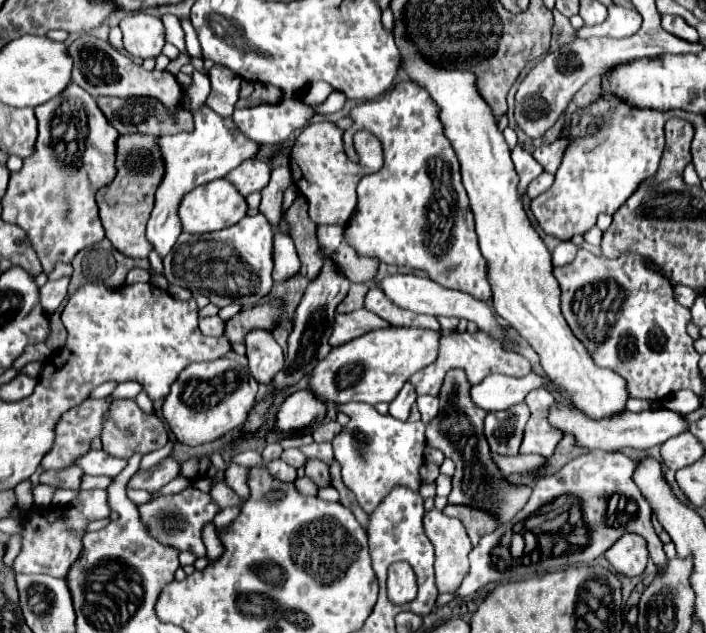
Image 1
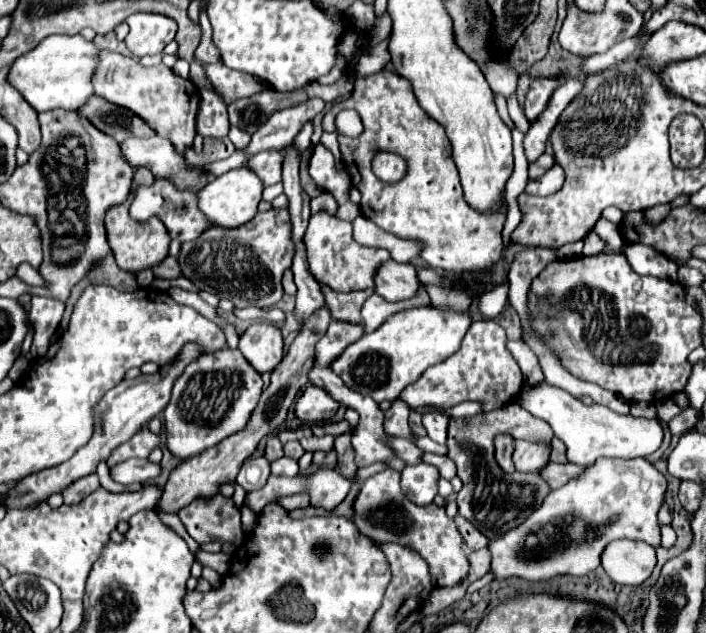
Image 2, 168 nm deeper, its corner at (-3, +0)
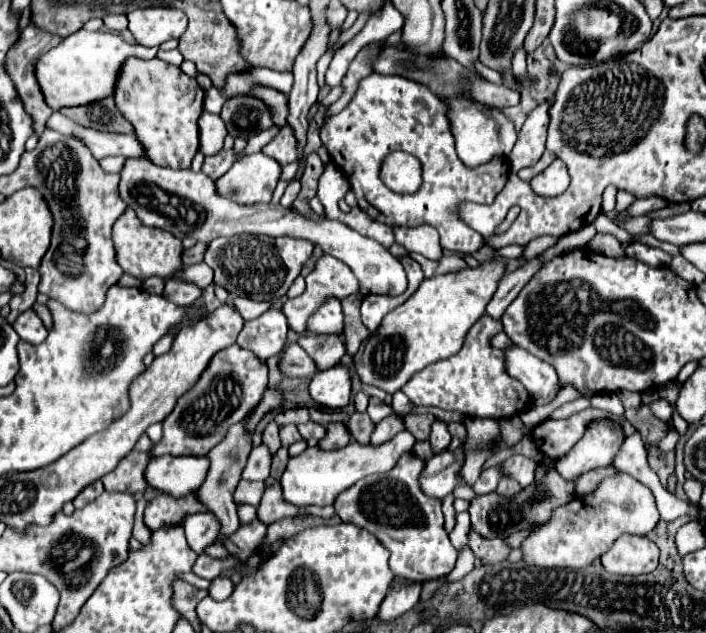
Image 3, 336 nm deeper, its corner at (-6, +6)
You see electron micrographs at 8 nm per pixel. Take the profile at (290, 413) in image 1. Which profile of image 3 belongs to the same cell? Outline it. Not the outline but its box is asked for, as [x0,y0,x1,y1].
[310,365,352,409]

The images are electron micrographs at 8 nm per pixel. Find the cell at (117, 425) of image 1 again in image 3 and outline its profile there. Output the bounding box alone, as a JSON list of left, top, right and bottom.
[102,451,148,495]

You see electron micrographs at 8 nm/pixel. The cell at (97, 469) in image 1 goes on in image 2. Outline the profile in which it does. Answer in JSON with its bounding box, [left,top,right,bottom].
[109,459,161,485]

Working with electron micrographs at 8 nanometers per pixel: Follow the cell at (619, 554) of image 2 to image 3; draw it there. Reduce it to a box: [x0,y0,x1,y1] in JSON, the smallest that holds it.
[602,535,658,575]

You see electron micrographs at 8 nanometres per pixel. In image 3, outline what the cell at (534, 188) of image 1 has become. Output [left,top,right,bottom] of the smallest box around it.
[530,159,570,197]

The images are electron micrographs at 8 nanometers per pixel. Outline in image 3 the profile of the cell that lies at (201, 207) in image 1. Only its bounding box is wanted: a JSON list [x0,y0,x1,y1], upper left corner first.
[216,153,282,203]

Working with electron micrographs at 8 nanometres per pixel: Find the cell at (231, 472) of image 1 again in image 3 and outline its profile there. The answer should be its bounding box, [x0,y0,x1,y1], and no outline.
[242,445,272,481]

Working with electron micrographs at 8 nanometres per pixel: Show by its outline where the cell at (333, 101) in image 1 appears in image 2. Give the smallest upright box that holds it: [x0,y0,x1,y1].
[245,97,325,155]

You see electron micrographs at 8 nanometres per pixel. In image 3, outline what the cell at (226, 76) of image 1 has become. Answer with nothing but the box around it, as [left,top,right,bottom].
[200,111,226,157]

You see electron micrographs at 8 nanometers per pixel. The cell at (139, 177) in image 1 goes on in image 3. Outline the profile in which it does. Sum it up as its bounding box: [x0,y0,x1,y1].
[112,209,184,281]

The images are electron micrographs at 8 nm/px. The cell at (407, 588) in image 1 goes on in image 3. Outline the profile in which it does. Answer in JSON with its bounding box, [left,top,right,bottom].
[334,451,458,581]

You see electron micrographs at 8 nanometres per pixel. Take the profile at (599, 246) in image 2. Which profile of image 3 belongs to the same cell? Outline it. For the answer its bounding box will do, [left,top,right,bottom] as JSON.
[590,233,624,259]

